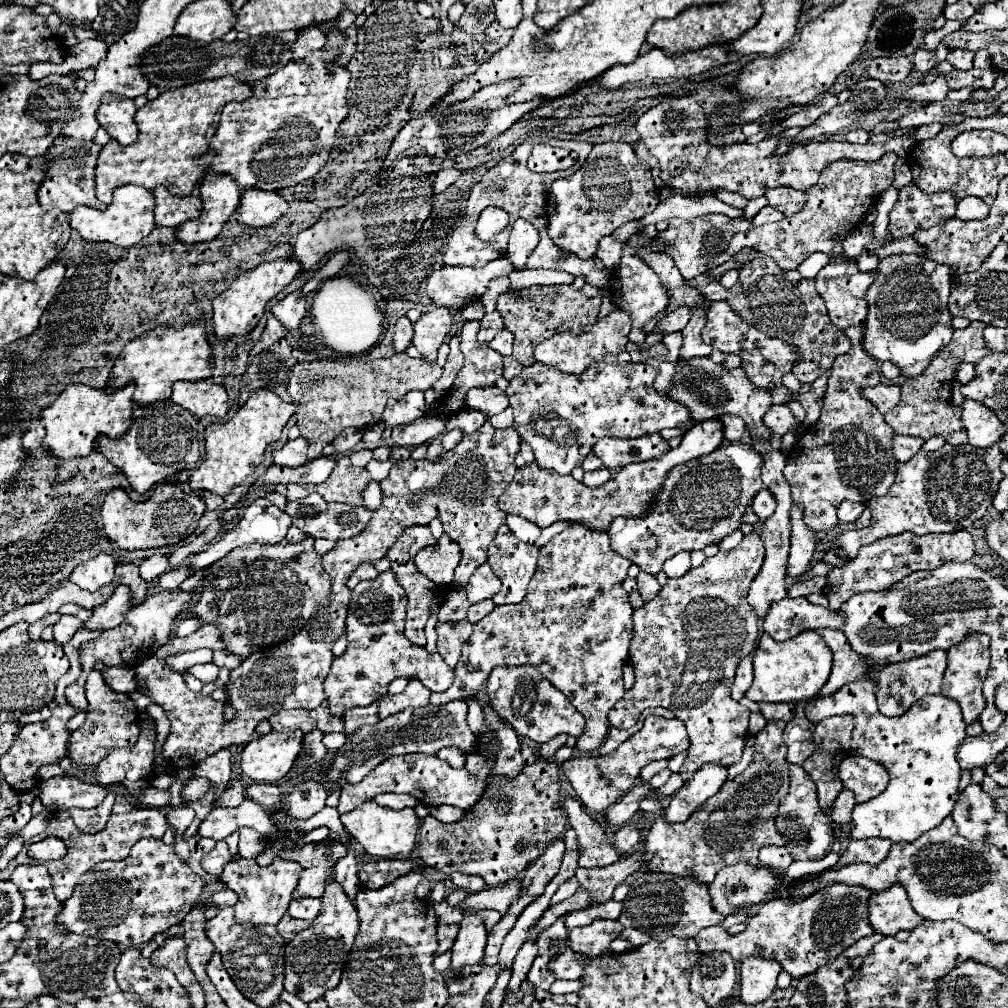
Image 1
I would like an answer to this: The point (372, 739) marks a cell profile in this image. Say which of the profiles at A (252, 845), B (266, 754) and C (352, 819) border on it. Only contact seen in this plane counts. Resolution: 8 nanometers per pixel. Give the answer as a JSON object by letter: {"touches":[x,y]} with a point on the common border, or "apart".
{"A":"apart","B":"apart","C":"apart"}

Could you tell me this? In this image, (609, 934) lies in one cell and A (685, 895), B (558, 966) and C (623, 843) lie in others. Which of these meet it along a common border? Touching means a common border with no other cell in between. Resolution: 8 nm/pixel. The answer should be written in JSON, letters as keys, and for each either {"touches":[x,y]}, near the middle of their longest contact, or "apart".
{"A":{"touches":[622,925]},"B":{"touches":[575,950]},"C":"apart"}

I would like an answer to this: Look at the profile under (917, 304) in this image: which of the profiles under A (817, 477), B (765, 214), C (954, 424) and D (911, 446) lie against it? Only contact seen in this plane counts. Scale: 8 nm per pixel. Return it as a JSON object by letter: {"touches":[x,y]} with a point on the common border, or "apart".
{"A":{"touches":[867,353]},"B":"apart","C":{"touches":[932,358]},"D":"apart"}

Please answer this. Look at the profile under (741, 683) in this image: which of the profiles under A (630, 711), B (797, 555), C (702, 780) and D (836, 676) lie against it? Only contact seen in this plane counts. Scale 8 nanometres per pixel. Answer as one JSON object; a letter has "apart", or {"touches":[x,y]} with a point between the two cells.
{"A":{"touches":[734,678]},"B":"apart","C":"apart","D":"apart"}

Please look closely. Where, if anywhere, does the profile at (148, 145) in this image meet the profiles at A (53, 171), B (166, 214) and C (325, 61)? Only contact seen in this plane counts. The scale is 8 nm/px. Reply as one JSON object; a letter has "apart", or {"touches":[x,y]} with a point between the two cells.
{"A":{"touches":[94,181]},"B":{"touches":[171,193]},"C":{"touches":[221,113]}}

